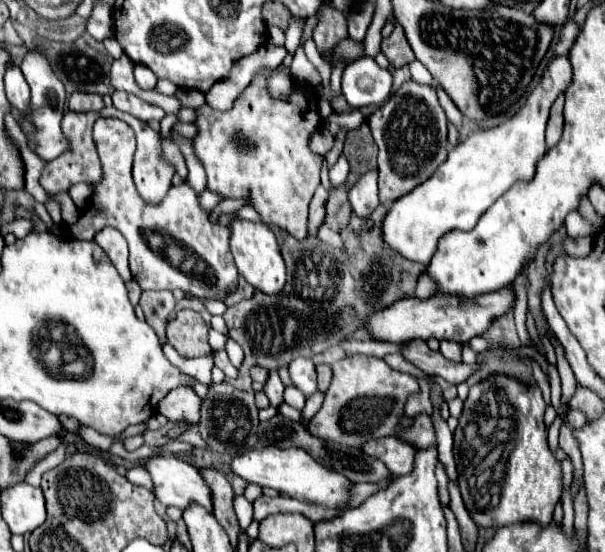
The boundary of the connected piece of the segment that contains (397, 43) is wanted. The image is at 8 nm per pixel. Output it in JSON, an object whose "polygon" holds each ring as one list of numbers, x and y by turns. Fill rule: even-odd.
{"polygon":[[395,24,393,34,381,42,381,52,387,56,391,68,401,68,415,60,415,54,413,54,413,50,403,34,403,28,399,24]]}

